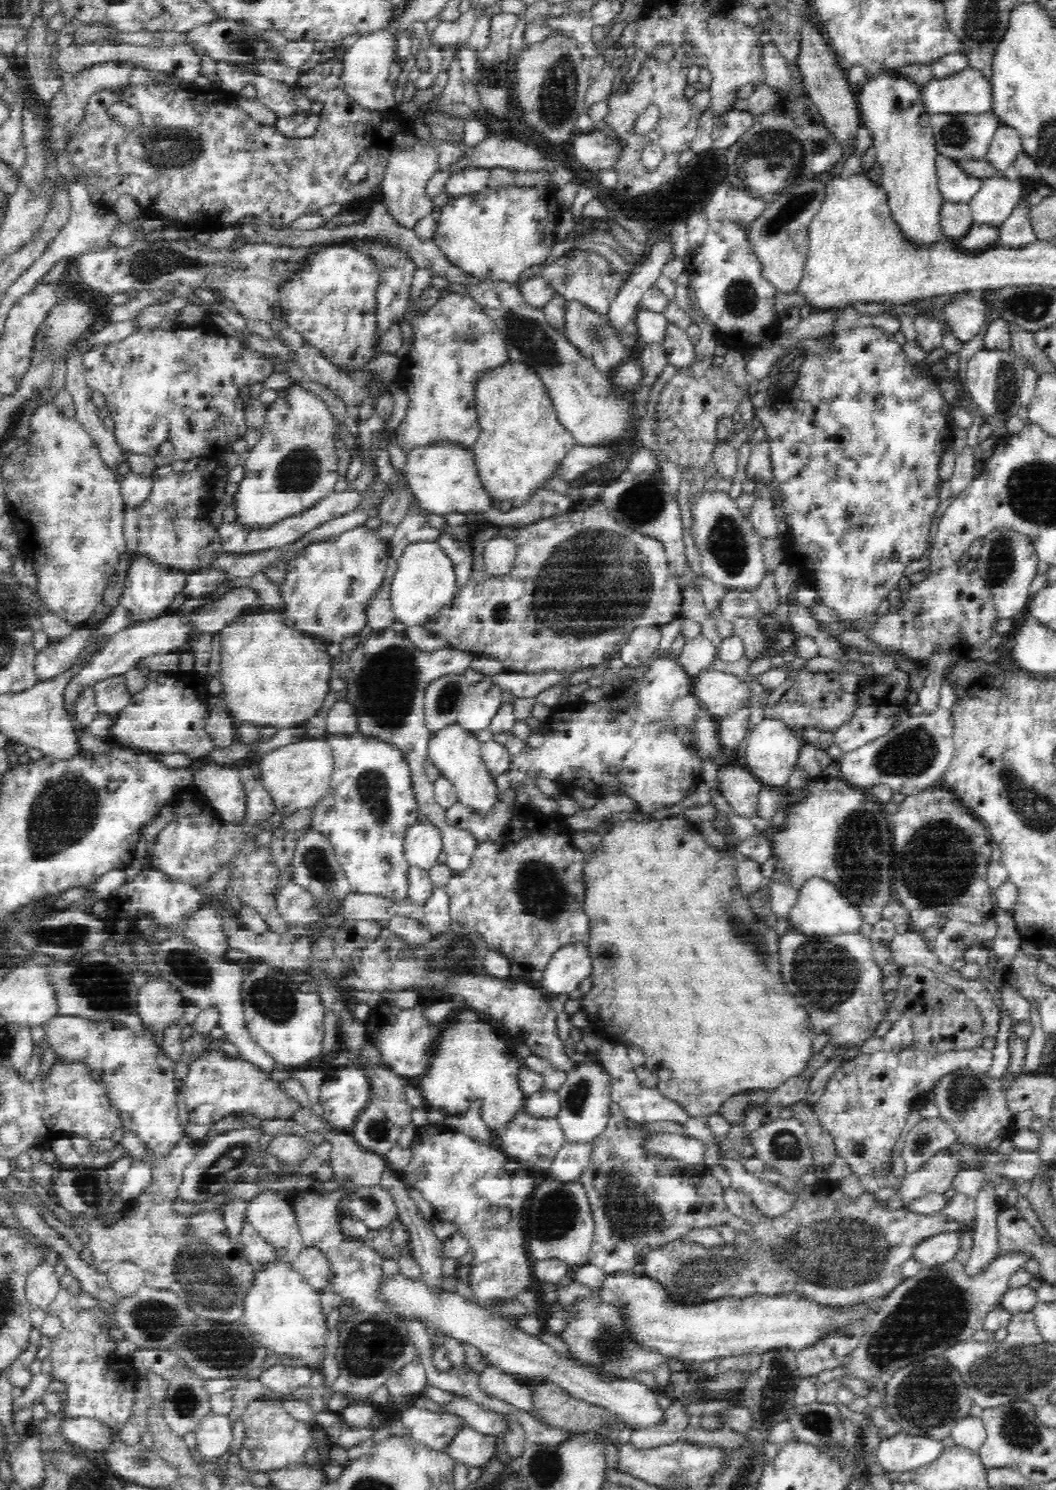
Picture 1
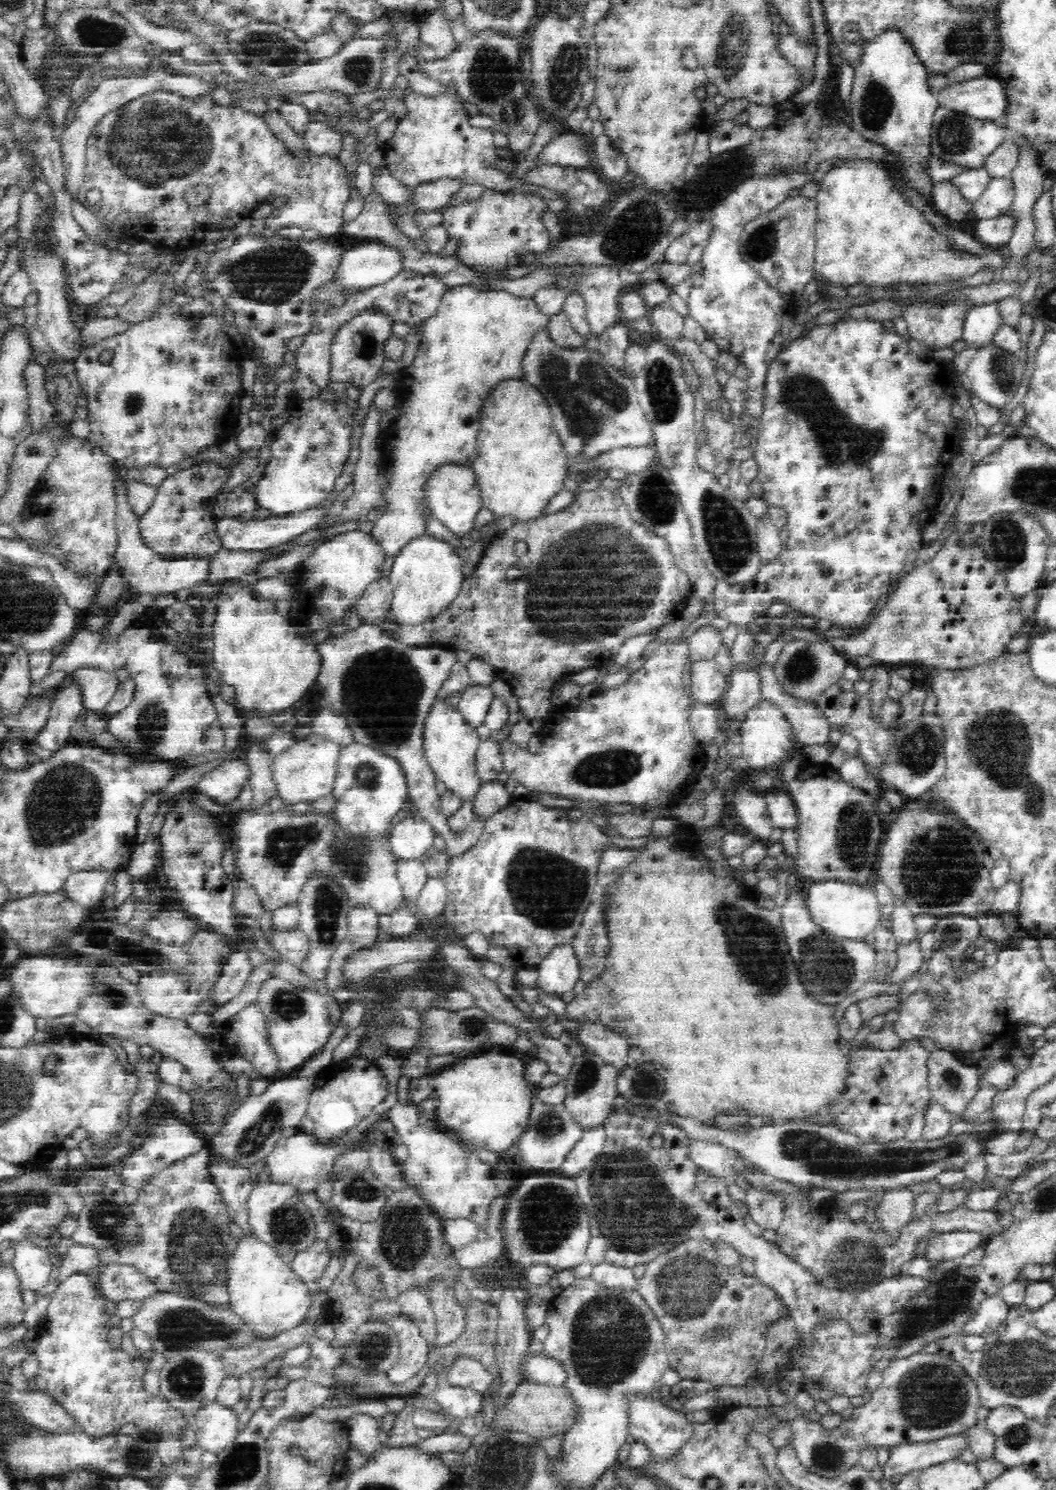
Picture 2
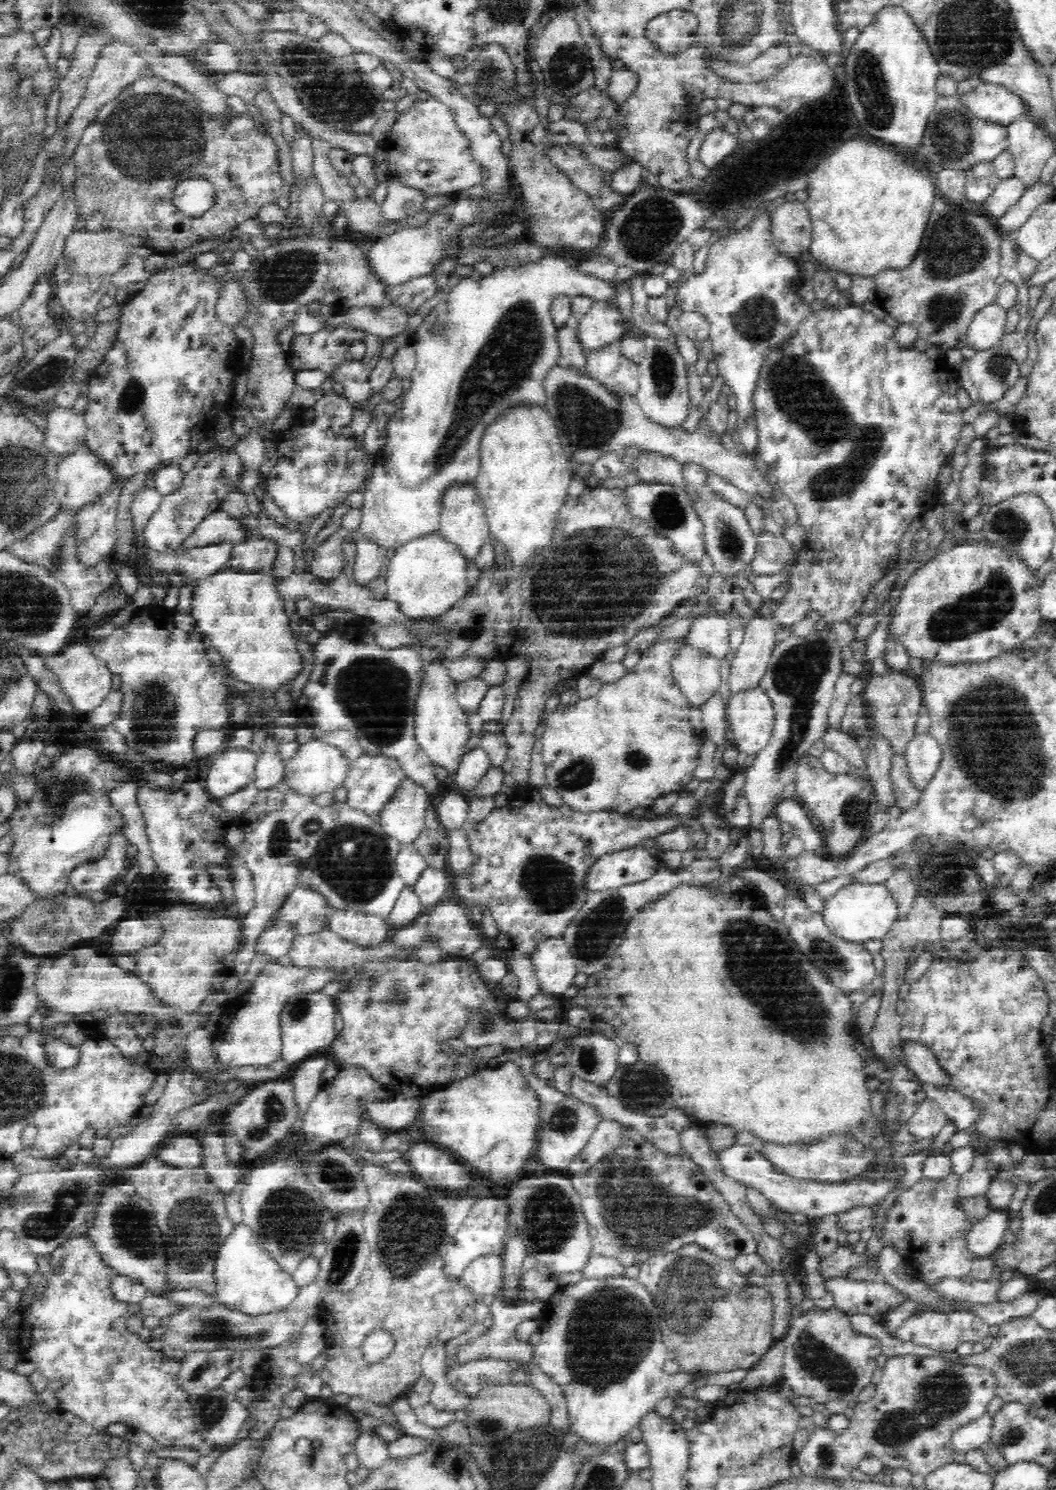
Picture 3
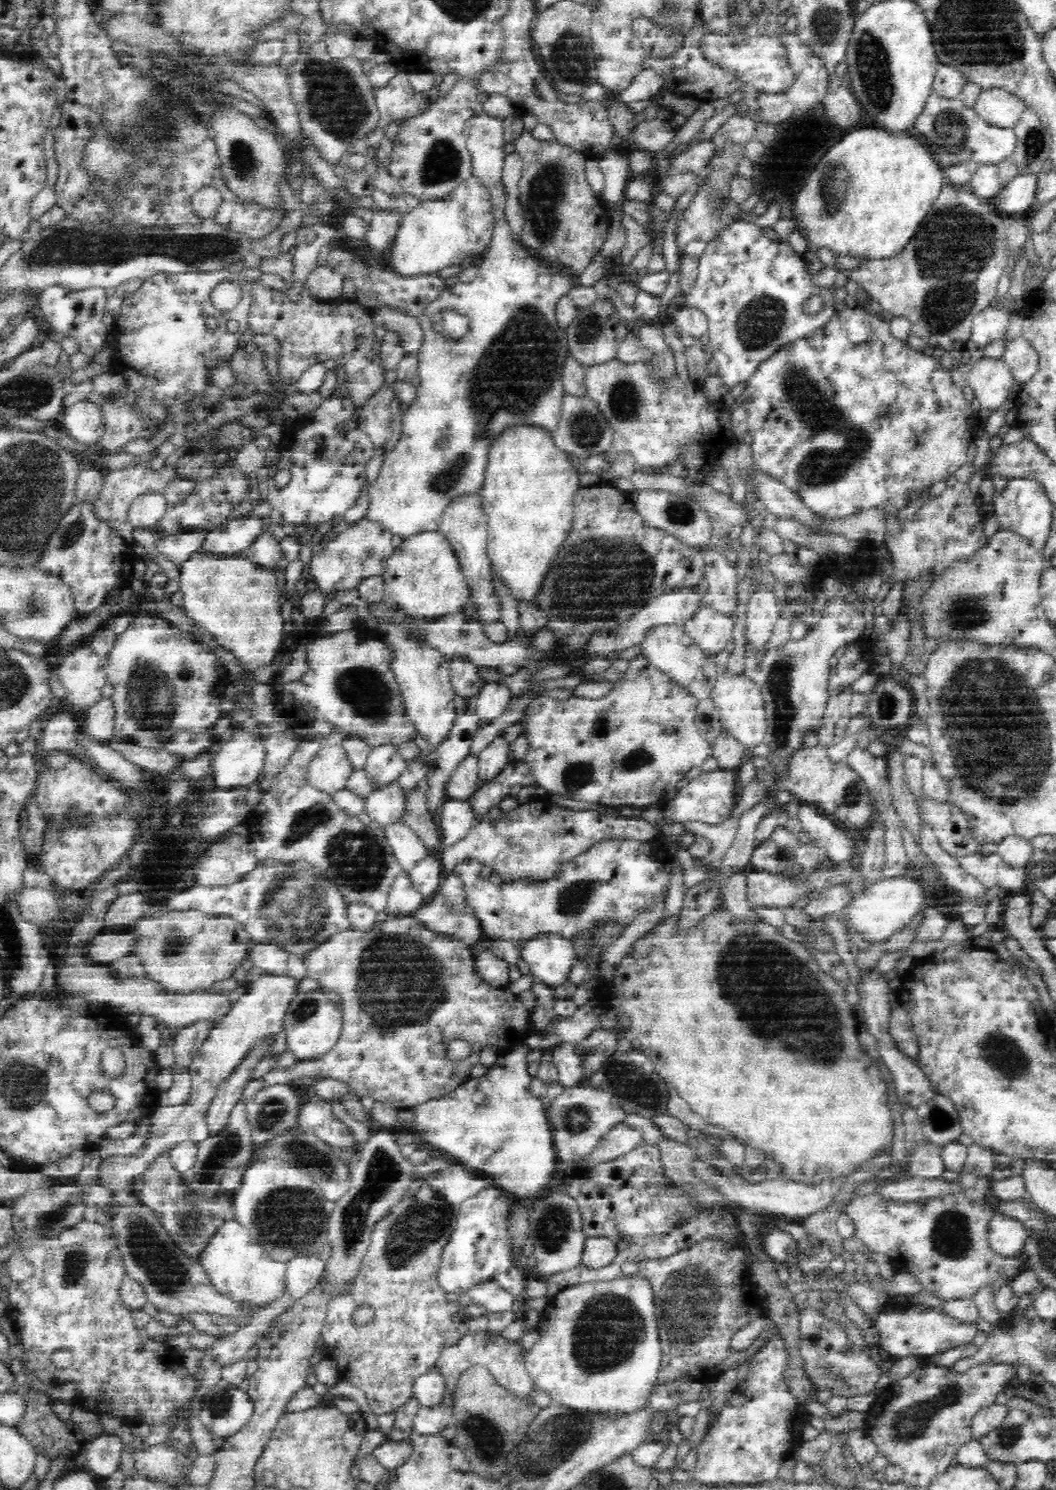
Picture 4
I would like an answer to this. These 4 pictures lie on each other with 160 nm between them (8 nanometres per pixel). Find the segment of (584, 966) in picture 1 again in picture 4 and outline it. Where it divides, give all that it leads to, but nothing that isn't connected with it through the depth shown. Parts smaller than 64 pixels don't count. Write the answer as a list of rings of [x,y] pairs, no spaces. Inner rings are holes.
[[[554,933],[524,940],[520,949],[531,974],[552,987],[567,981],[568,973],[576,961],[572,945]]]

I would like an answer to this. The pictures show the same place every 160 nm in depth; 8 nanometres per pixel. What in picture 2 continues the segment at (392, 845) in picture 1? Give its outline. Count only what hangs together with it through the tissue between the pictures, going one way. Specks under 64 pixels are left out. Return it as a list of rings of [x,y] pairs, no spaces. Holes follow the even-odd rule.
[[[356,742],[341,747],[339,773],[332,793],[337,800],[335,815],[352,832],[386,832],[390,818],[404,808],[410,799],[407,779],[400,763],[394,757]]]

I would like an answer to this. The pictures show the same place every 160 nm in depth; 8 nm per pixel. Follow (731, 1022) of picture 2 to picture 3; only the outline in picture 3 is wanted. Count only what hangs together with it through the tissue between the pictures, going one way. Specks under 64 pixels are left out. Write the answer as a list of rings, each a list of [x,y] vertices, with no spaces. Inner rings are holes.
[[[679,886],[654,904],[646,906],[629,925],[616,954],[611,958],[610,966],[618,960],[616,964],[620,966],[620,974],[614,974],[616,970],[606,968],[608,965],[605,965],[596,973],[590,973],[587,984],[579,987],[577,994],[569,1000],[540,989],[527,1002],[532,1015],[546,1006],[556,1006],[558,1017],[561,1017],[568,1005],[584,1006],[591,1012],[594,1021],[603,1021],[614,1026],[617,1040],[635,1044],[640,1060],[652,1064],[654,1068],[660,1069],[665,1074],[678,1108],[702,1124],[714,1122],[732,1128],[735,1132],[746,1130],[756,1137],[756,1141],[774,1143],[775,1146],[782,1146],[787,1150],[802,1150],[838,1136],[846,1138],[849,1142],[866,1143],[869,1140],[872,1128],[876,1128],[876,1118],[872,1110],[873,1089],[867,1083],[867,1061],[858,1053],[857,1037],[850,1033],[850,1028],[855,1026],[850,1013],[852,1003],[827,971],[816,966],[816,963],[792,939],[785,923],[772,918],[767,909],[749,907],[745,897],[739,894],[733,895],[728,890],[722,890],[708,897],[704,893],[704,887]],[[732,942],[734,942],[734,950],[720,950],[724,948],[724,944],[732,944]]]

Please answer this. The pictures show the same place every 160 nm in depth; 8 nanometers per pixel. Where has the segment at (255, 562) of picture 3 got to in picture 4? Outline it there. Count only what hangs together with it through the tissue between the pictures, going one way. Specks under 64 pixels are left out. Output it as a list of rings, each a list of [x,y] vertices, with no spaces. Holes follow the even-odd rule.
[[[268,529],[263,530],[243,552],[250,560],[257,562],[260,566],[267,567],[272,572],[277,568],[283,572],[286,569],[284,550],[278,538],[272,532],[268,532]]]

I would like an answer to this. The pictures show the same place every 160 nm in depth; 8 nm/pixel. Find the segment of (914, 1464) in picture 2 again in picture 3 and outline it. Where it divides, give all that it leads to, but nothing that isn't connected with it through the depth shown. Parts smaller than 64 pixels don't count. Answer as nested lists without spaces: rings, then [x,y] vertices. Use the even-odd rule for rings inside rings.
[[[986,1410],[983,1414],[968,1422],[965,1426],[960,1426],[955,1434],[956,1452],[974,1448],[974,1446],[984,1446],[989,1440],[994,1426],[996,1414]]]

